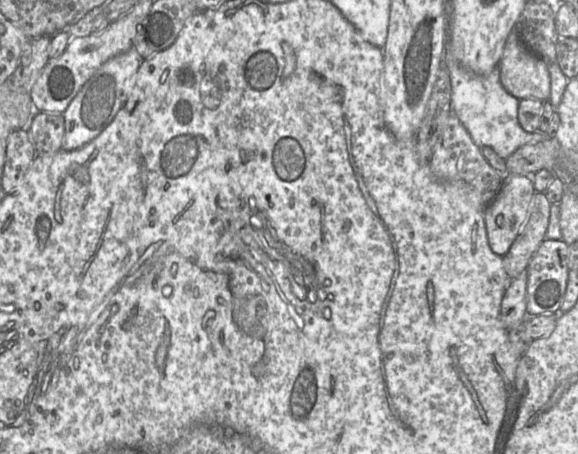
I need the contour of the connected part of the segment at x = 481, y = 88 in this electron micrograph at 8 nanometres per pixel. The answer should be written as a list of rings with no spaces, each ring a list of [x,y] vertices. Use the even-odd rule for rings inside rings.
[[[448,40],[445,46],[445,65],[451,81],[451,110],[460,120],[478,147],[491,147],[499,157],[507,159],[518,148],[543,141],[549,136],[536,131],[526,132],[518,121],[519,101],[508,93],[500,82],[499,68],[487,75],[476,75],[465,69],[453,56]]]

